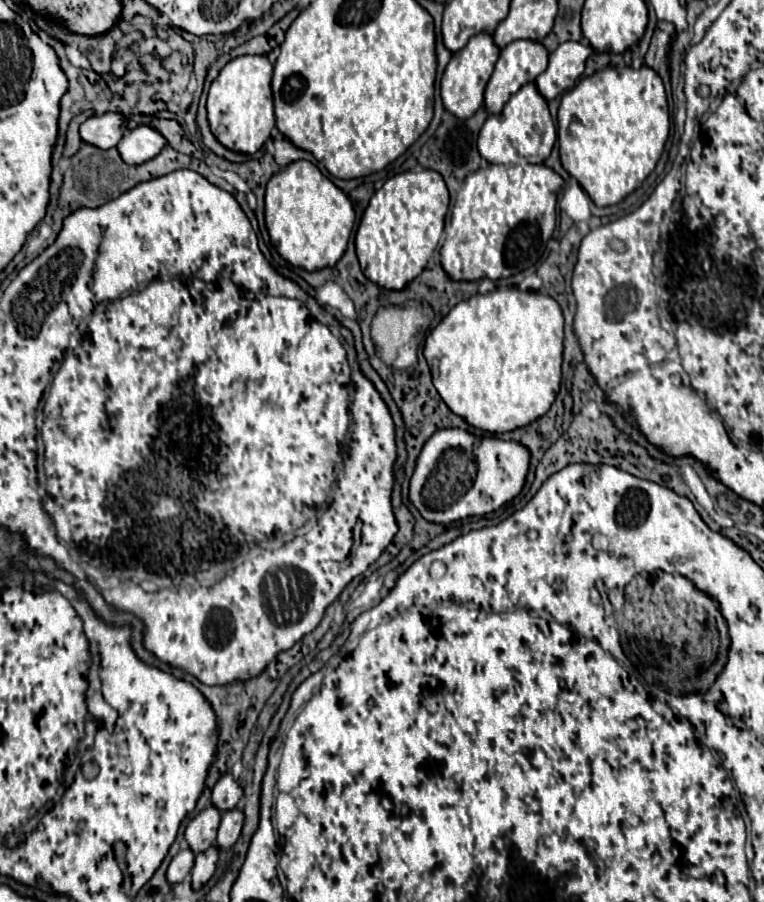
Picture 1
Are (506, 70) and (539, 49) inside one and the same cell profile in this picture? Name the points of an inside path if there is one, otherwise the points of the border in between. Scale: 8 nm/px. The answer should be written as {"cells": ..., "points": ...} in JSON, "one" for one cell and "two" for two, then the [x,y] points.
{"cells":"one","points":[[508,70],[512,48]]}

